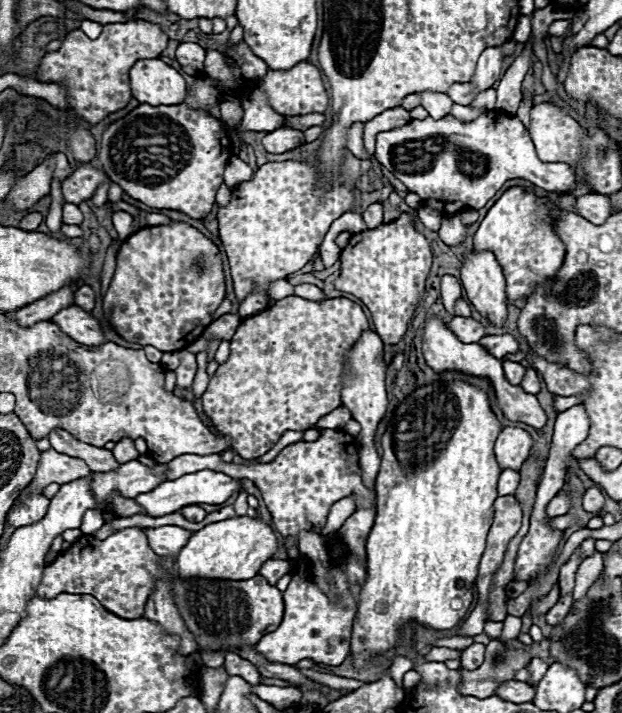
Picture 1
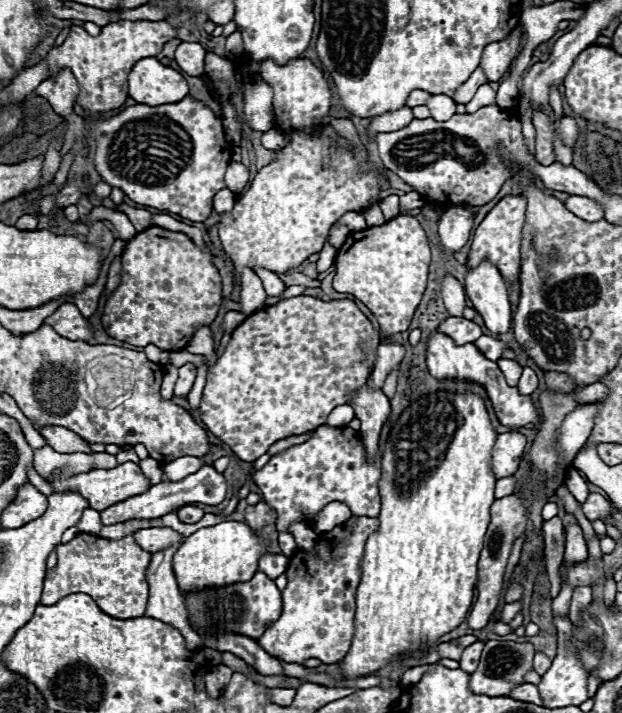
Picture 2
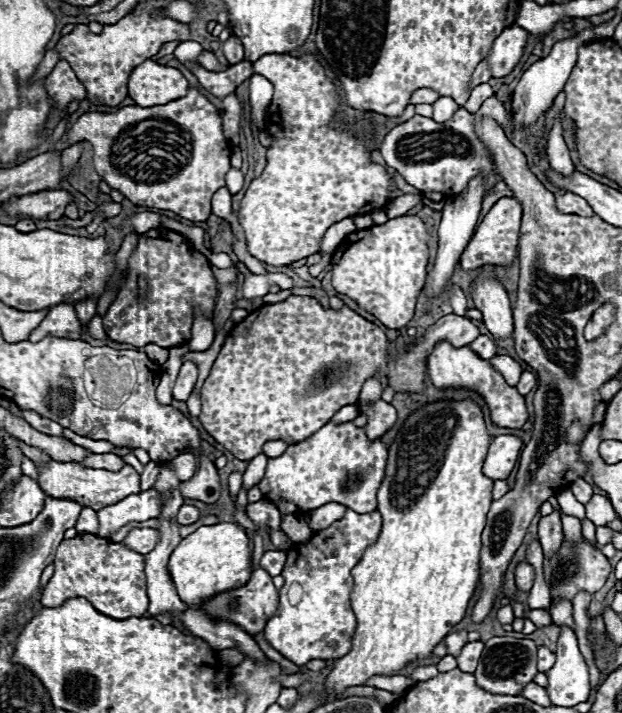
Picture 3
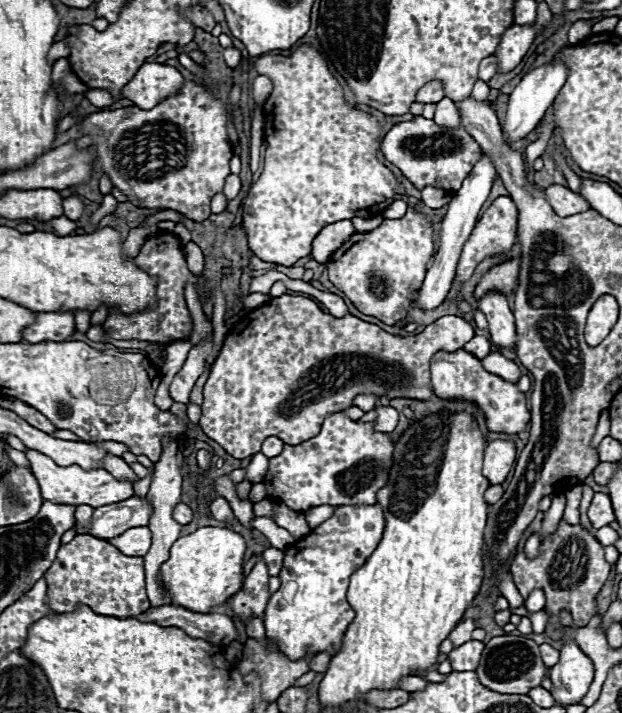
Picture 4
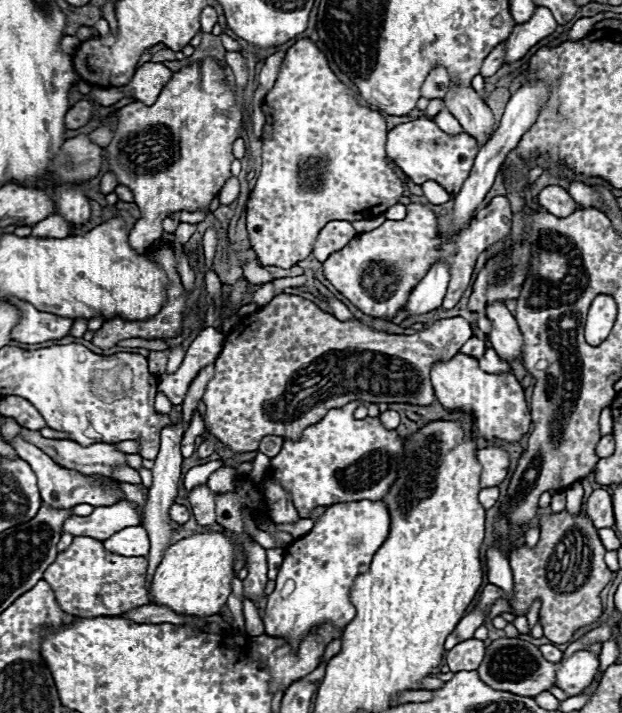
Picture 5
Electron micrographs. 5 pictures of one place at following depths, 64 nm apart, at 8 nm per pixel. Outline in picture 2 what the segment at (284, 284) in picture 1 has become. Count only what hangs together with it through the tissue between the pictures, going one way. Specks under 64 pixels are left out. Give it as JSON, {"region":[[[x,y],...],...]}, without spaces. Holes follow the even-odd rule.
{"region":[[[256,268],[256,274],[262,278],[268,296],[280,296],[280,294],[286,290],[284,282],[282,282],[274,272],[268,272],[268,270],[264,270],[264,268]]]}

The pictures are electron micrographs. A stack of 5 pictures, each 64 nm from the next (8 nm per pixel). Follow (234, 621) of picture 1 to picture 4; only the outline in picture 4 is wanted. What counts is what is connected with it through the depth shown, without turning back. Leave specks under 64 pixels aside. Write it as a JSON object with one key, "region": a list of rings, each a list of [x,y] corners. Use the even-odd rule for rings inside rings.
{"region":[[[262,554],[256,556],[256,564],[252,568],[252,572],[246,576],[242,588],[226,602],[226,606],[236,612],[244,622],[250,618],[250,616],[258,616],[262,618],[264,616],[264,608],[268,604],[268,568],[264,564],[264,558]]]}

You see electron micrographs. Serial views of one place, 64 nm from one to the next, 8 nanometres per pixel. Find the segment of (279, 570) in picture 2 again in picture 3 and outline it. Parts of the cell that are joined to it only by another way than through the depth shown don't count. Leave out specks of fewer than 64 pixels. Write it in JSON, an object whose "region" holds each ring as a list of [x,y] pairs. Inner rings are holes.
{"region":[[[268,550],[264,552],[262,560],[260,560],[260,566],[270,574],[270,576],[280,576],[282,568],[284,568],[284,562],[286,562],[286,552],[280,552],[280,550]]]}

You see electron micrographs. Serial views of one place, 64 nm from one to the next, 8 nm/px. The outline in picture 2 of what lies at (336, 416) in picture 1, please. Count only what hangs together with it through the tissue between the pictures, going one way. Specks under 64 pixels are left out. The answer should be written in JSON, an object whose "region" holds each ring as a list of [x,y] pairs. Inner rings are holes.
{"region":[[[344,404],[344,406],[332,410],[332,414],[328,416],[326,424],[332,424],[332,426],[344,426],[344,424],[348,424],[352,418],[354,418],[352,406],[350,406],[350,404]]]}

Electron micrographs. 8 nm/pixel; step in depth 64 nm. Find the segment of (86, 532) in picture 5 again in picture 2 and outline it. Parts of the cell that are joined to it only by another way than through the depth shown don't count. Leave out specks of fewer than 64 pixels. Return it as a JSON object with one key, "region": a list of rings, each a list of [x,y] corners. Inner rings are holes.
{"region":[[[202,466],[196,474],[186,476],[184,480],[180,480],[176,484],[160,482],[160,484],[150,486],[150,490],[146,490],[138,496],[130,496],[130,498],[126,498],[126,500],[122,500],[114,506],[108,506],[106,510],[100,512],[100,516],[102,516],[104,526],[120,524],[120,522],[126,522],[126,520],[132,520],[132,518],[138,518],[138,520],[160,518],[164,514],[170,514],[172,508],[178,508],[178,506],[184,506],[184,504],[190,504],[190,502],[200,502],[200,504],[208,504],[208,506],[220,504],[226,498],[226,490],[228,490],[228,484],[226,484],[224,476],[220,472],[216,472],[214,466]]]}

